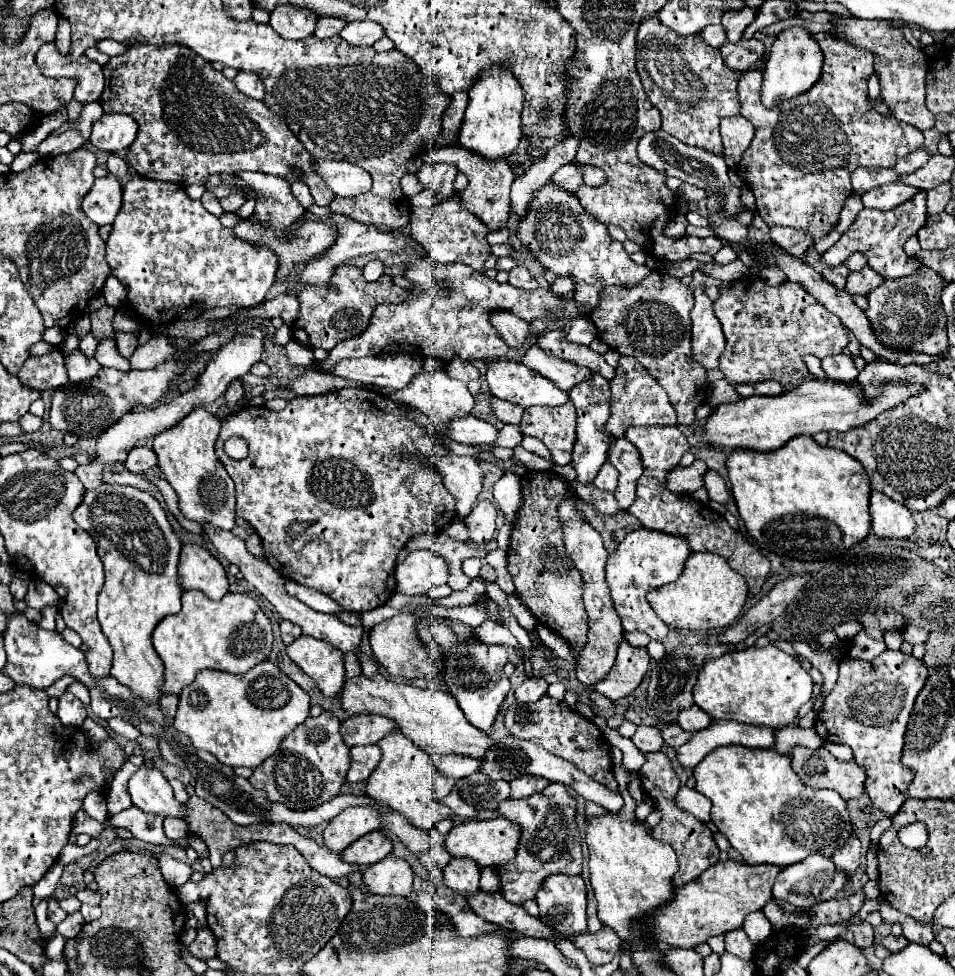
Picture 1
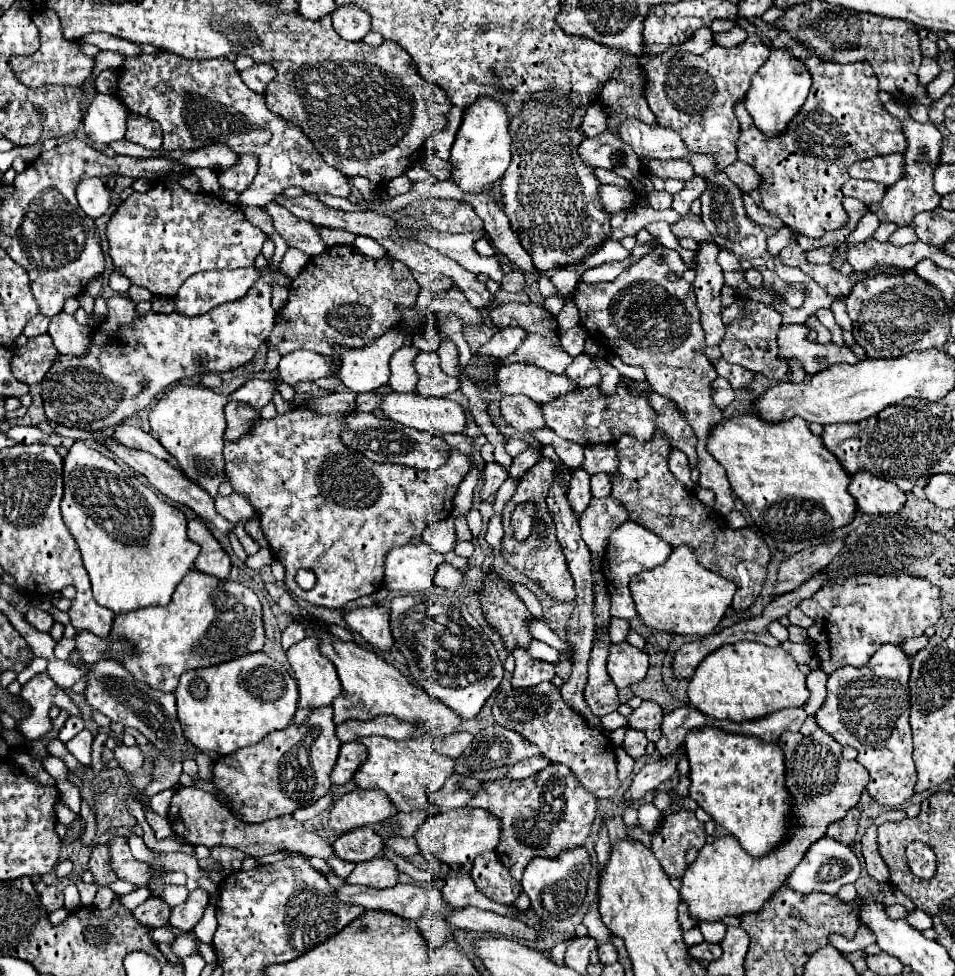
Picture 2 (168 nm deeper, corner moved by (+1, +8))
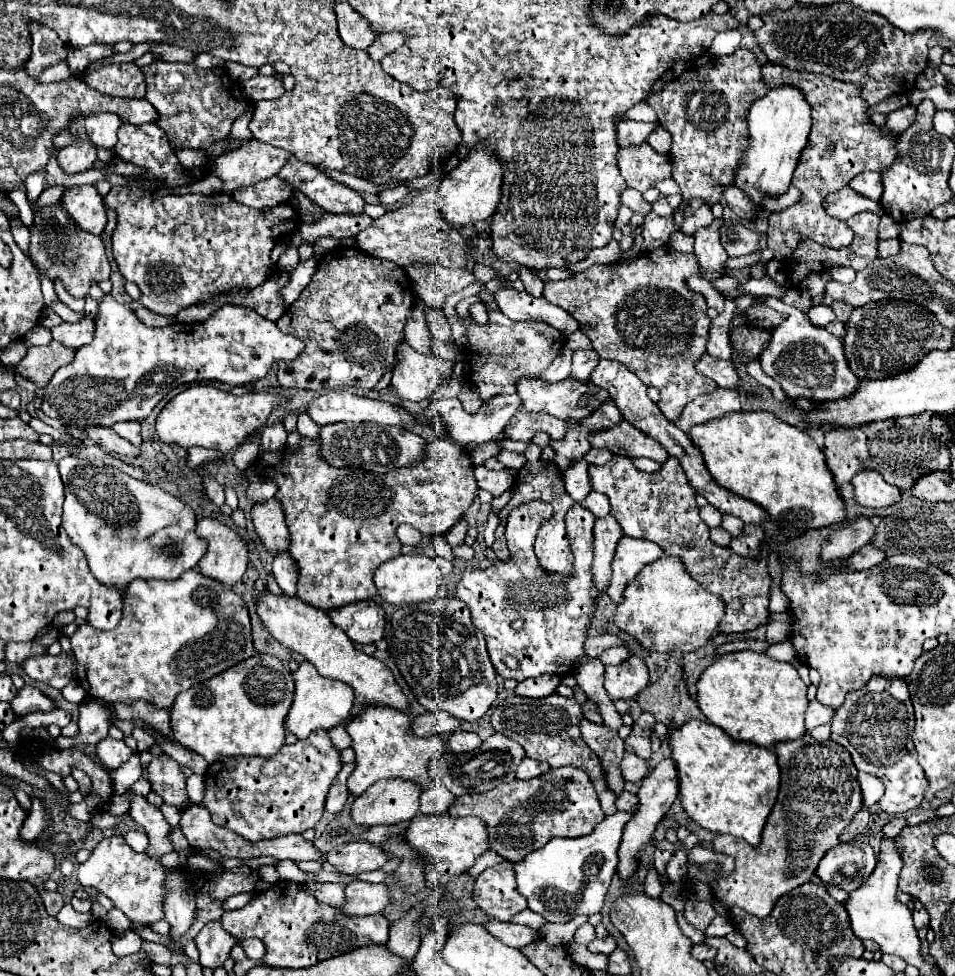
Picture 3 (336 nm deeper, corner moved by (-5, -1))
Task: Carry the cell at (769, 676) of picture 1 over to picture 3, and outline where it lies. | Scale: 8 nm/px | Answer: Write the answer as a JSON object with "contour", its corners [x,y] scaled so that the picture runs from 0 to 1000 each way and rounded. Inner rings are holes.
{"contour":[[[772,667],[755,671],[745,683],[740,683],[730,698],[730,722],[734,731],[751,745],[755,745],[768,759],[788,761],[795,765],[809,765],[818,759],[837,757],[845,751],[843,728],[845,728],[845,702],[837,694],[828,679],[818,679],[801,669]]]}

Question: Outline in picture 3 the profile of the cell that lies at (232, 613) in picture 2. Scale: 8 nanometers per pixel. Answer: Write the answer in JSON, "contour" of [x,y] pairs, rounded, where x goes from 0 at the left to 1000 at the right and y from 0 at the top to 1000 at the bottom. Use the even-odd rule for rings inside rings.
{"contour":[[[196,585],[183,595],[137,595],[133,610],[129,612],[129,632],[125,640],[114,647],[104,647],[93,638],[87,638],[74,653],[74,663],[81,677],[81,698],[93,714],[131,722],[150,716],[166,726],[177,726],[185,710],[196,708],[200,702],[217,698],[269,669],[263,657],[263,638],[257,616],[238,599],[215,591],[208,585]]]}

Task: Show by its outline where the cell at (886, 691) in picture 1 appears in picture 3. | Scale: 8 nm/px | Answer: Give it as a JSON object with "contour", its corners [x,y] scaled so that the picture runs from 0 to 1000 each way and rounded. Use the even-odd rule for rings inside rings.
{"contour":[[[914,694],[904,706],[889,710],[885,720],[874,726],[874,739],[870,739],[870,757],[889,769],[895,786],[920,796],[927,802],[929,810],[920,825],[933,835],[958,831],[973,806],[954,761],[956,743],[958,737],[950,700],[929,698],[927,694]]]}

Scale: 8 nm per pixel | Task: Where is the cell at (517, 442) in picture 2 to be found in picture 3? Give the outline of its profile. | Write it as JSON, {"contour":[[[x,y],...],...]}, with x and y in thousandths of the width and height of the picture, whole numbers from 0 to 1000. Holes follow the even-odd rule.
{"contour":[[[525,462],[523,466],[520,466],[520,470],[523,470],[523,474],[527,474],[527,478],[529,481],[546,481],[548,476],[550,476],[550,466],[546,466],[546,464],[535,464],[535,462]]]}

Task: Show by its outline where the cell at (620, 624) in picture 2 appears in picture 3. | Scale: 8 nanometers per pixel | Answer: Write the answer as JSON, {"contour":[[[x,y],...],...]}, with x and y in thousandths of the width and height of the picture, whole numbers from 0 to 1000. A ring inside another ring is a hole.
{"contour":[[[646,661],[646,663],[638,663],[634,665],[625,675],[631,679],[631,681],[648,681],[652,679],[654,675],[659,675],[659,665],[652,663],[652,661]]]}

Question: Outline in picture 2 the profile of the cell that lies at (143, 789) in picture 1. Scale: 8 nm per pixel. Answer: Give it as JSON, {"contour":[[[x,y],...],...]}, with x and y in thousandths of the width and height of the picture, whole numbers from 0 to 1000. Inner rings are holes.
{"contour":[[[127,764],[127,766],[123,766],[118,773],[120,773],[125,785],[127,785],[129,789],[135,789],[137,793],[143,793],[143,791],[150,787],[150,773],[148,773],[148,768],[146,768],[143,764],[141,764],[141,766]]]}

